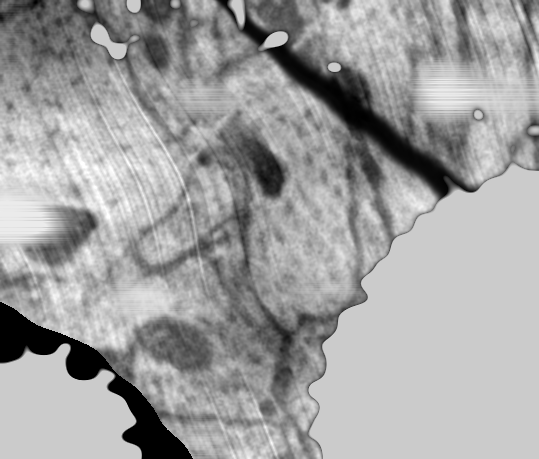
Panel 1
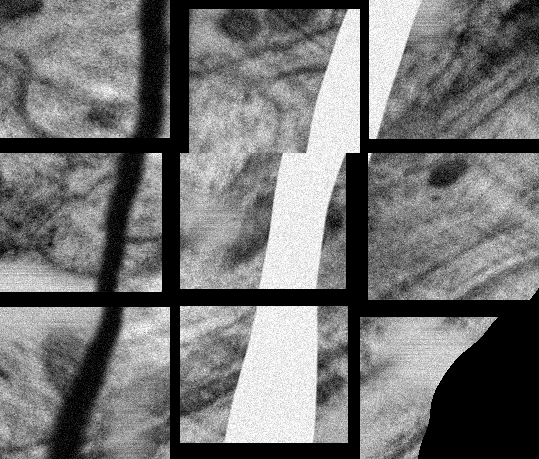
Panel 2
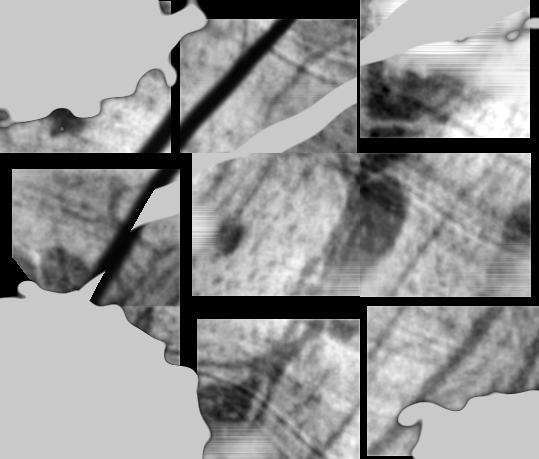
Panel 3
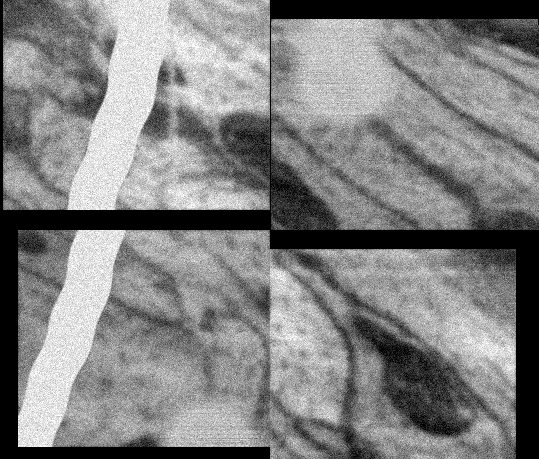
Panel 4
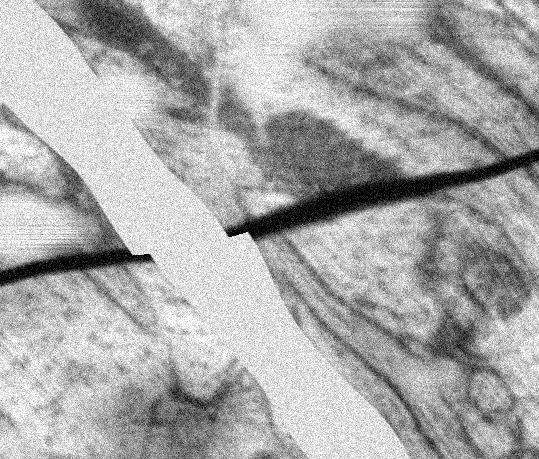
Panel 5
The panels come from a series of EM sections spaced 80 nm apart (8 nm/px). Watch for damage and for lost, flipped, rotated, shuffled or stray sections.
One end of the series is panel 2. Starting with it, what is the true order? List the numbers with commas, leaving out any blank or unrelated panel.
2, 1, 4, 3, 5

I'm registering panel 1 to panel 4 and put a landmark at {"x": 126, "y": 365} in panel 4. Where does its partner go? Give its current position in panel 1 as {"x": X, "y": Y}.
{"x": 125, "y": 152}

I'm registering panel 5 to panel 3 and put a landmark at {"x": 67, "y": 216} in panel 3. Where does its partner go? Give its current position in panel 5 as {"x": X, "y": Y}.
{"x": 209, "y": 450}

